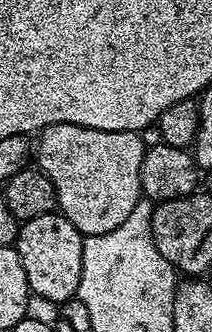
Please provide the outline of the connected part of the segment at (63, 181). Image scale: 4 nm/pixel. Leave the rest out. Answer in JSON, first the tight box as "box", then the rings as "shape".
{"box":[36,124,146,237],"shape":[[[53,124],[43,128],[37,137],[36,164],[52,182],[62,215],[72,222],[72,226],[76,226],[83,237],[88,237],[116,230],[116,226],[120,226],[120,222],[124,222],[124,218],[128,218],[128,214],[132,214],[132,210],[143,199],[142,163],[146,149],[141,135],[136,132],[109,132],[71,124]]]}

